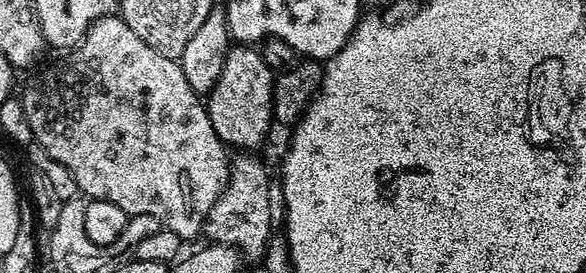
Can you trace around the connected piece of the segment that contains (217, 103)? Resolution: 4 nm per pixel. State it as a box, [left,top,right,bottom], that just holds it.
[205,45,275,153]

